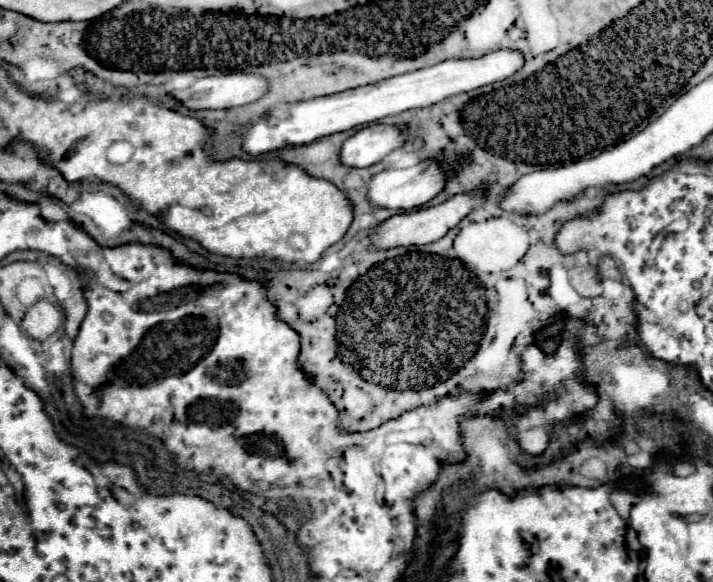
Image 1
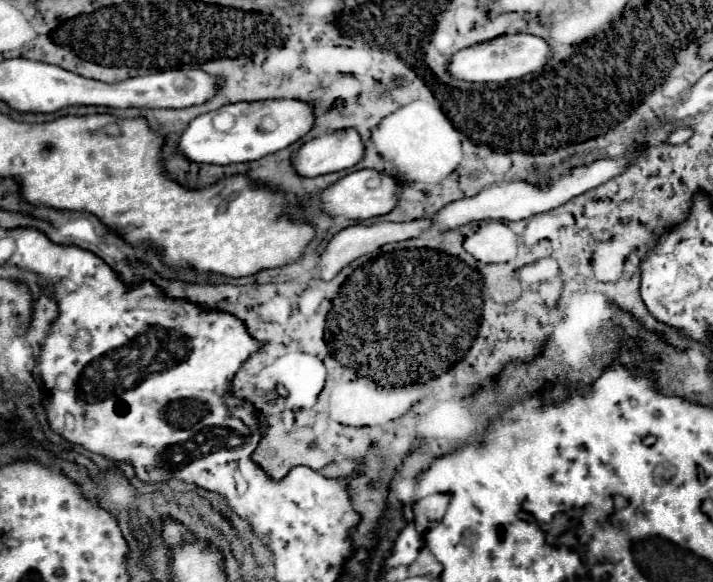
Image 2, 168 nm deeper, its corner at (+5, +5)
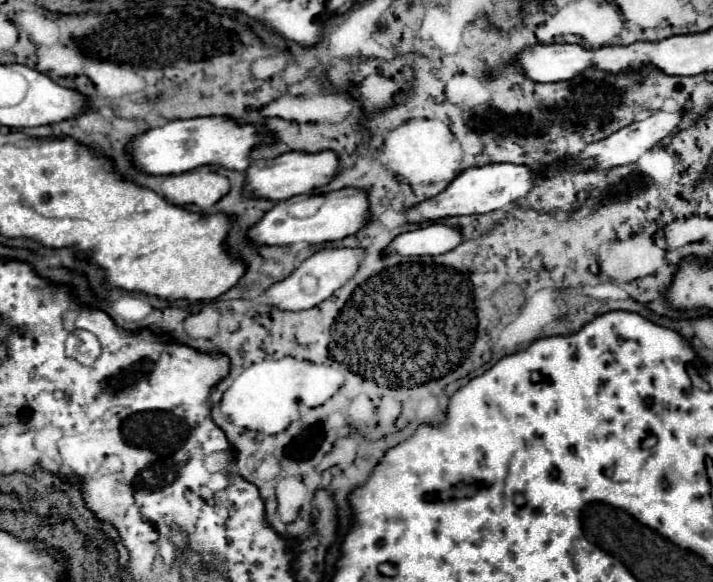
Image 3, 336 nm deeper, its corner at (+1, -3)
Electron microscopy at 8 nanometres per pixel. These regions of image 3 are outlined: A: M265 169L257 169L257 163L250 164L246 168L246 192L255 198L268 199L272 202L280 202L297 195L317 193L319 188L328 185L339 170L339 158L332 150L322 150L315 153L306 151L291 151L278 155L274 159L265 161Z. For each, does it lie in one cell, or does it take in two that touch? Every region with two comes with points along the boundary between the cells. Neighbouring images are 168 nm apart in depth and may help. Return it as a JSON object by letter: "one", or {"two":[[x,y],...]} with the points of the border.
{"A":"one"}

